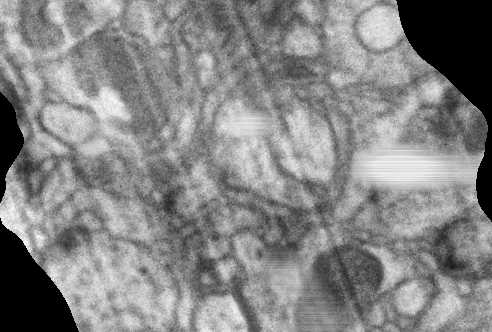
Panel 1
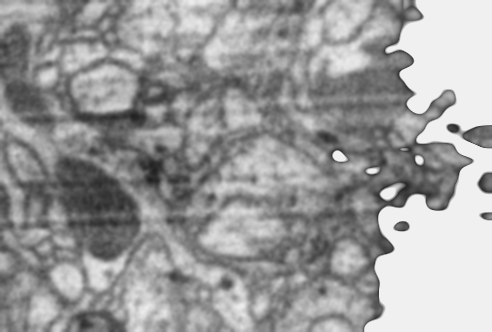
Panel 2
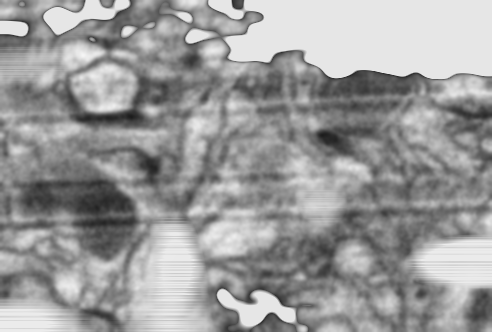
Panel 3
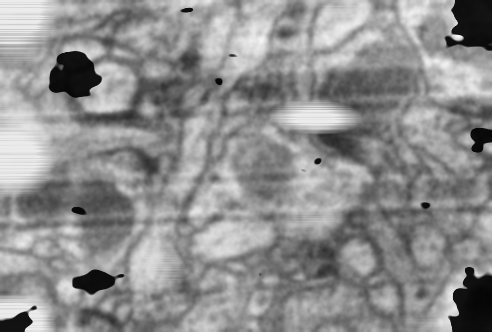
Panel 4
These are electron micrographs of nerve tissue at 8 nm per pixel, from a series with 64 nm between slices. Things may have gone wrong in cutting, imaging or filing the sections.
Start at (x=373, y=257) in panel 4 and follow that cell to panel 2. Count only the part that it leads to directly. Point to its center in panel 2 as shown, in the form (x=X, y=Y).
(x=350, y=260)

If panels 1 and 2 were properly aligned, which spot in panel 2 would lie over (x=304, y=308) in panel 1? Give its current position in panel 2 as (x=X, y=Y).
(x=93, y=172)

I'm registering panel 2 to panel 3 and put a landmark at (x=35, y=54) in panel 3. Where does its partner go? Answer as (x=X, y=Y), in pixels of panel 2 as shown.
(x=35, y=54)

